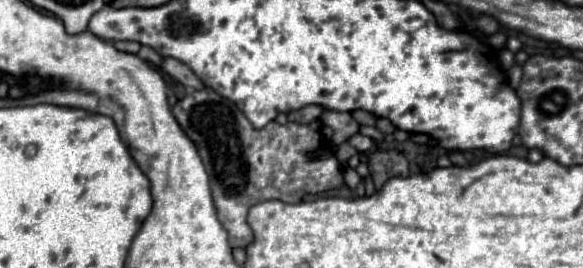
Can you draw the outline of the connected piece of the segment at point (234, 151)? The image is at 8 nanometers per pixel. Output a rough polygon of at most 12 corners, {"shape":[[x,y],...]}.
{"shape":[[210,88],[174,112],[232,248],[258,202],[344,186],[320,124],[258,132]]}

